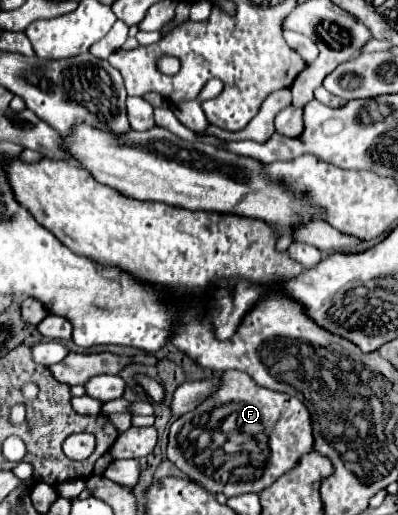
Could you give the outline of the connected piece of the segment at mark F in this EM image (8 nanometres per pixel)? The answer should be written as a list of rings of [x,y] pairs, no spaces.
[[[229,370],[221,378],[223,386],[211,398],[171,424],[167,456],[183,474],[213,494],[225,494],[227,498],[249,492],[259,494],[281,474],[293,470],[303,454],[313,452],[313,426],[309,410],[295,396],[267,390],[245,372]]]

